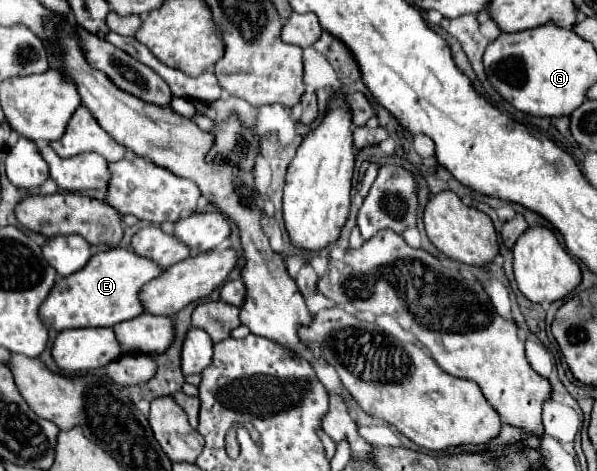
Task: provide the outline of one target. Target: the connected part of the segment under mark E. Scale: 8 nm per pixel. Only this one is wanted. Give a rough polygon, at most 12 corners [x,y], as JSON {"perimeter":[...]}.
{"perimeter":[[98,252],[56,280],[38,314],[58,332],[142,314],[160,266]]}

